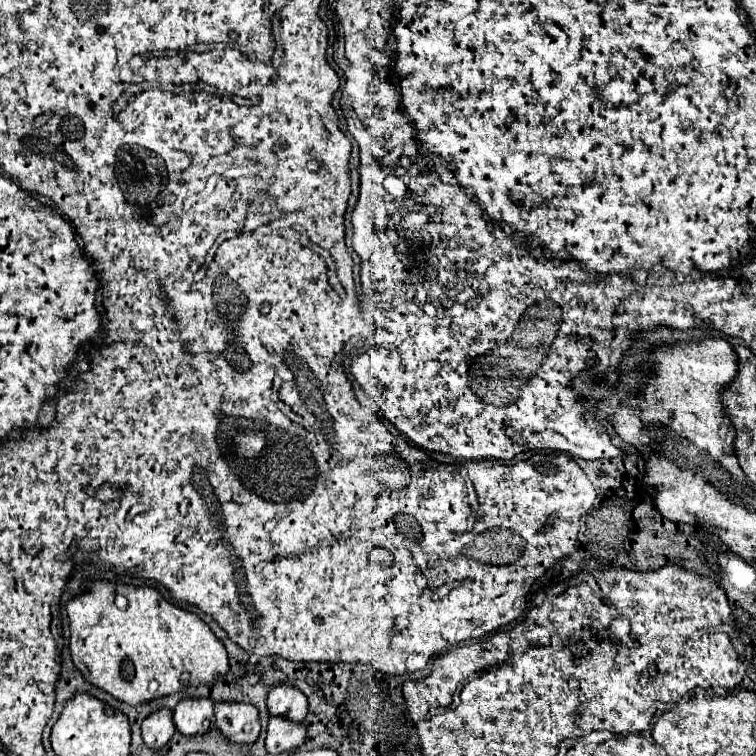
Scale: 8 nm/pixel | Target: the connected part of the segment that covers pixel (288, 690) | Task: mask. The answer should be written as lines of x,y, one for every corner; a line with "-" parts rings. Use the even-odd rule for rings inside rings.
276,683
268,693
268,711
270,715
286,715
292,721
304,721
308,699
292,683

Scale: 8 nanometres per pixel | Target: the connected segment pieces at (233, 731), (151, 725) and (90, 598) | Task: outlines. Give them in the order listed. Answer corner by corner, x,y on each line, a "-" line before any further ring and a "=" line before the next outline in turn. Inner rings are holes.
218,701
214,717
216,727
236,743
252,743
260,733
260,715
252,703
=
166,707
160,711
154,711
142,721
144,743
150,745
152,749
166,745
172,739
174,731
176,731
176,725
172,721
172,709
166,709
=
106,579
90,581
86,589
72,597
66,603
68,619
70,619
70,651
72,651
72,661
82,675
108,691
112,697
136,705
144,703
162,695
176,693
180,689
180,675
184,671
190,673
190,683
200,685
200,683
212,683
218,675
224,675
228,671
228,655
220,639
210,631
210,627
190,611
184,611
182,607
170,603
160,595
158,589
154,587
136,587
136,585
126,585
126,583
114,583
-
124,595
128,599
128,609
120,611
114,605
114,597

